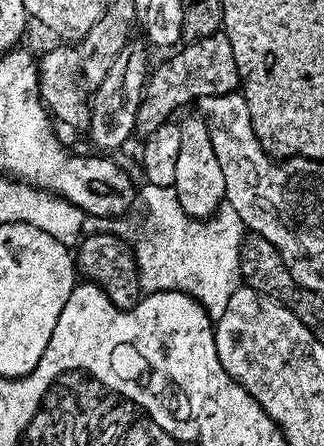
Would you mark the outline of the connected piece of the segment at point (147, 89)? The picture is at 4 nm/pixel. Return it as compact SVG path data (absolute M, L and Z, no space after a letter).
M223 32L210 36L201 42L181 45L173 58L168 58L160 67L151 71L144 87L144 99L140 102L136 117L136 130L147 136L163 122L173 117L175 110L183 108L187 102L195 103L202 98L217 98L233 93L239 87L238 64L234 64L234 48Z

